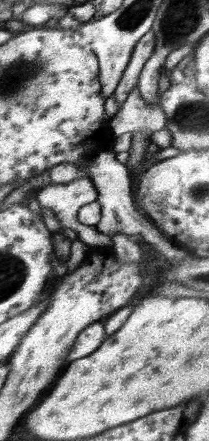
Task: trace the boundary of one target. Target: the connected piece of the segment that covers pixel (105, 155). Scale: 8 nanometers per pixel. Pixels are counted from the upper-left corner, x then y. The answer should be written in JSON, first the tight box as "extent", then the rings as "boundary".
{"extent":[86,147,192,263],"boundary":[[[113,147],[106,149],[106,151],[100,151],[88,163],[88,173],[86,174],[88,174],[94,187],[98,190],[97,200],[101,207],[100,221],[92,230],[102,232],[102,234],[110,237],[116,232],[128,235],[137,234],[148,244],[152,245],[157,252],[162,253],[167,260],[170,260],[170,263],[180,263],[180,261],[192,256],[184,248],[180,248],[176,246],[176,243],[172,243],[170,239],[166,239],[163,232],[152,221],[134,208],[135,202],[132,200],[130,173],[124,164],[116,160],[116,153],[113,151]]]}

